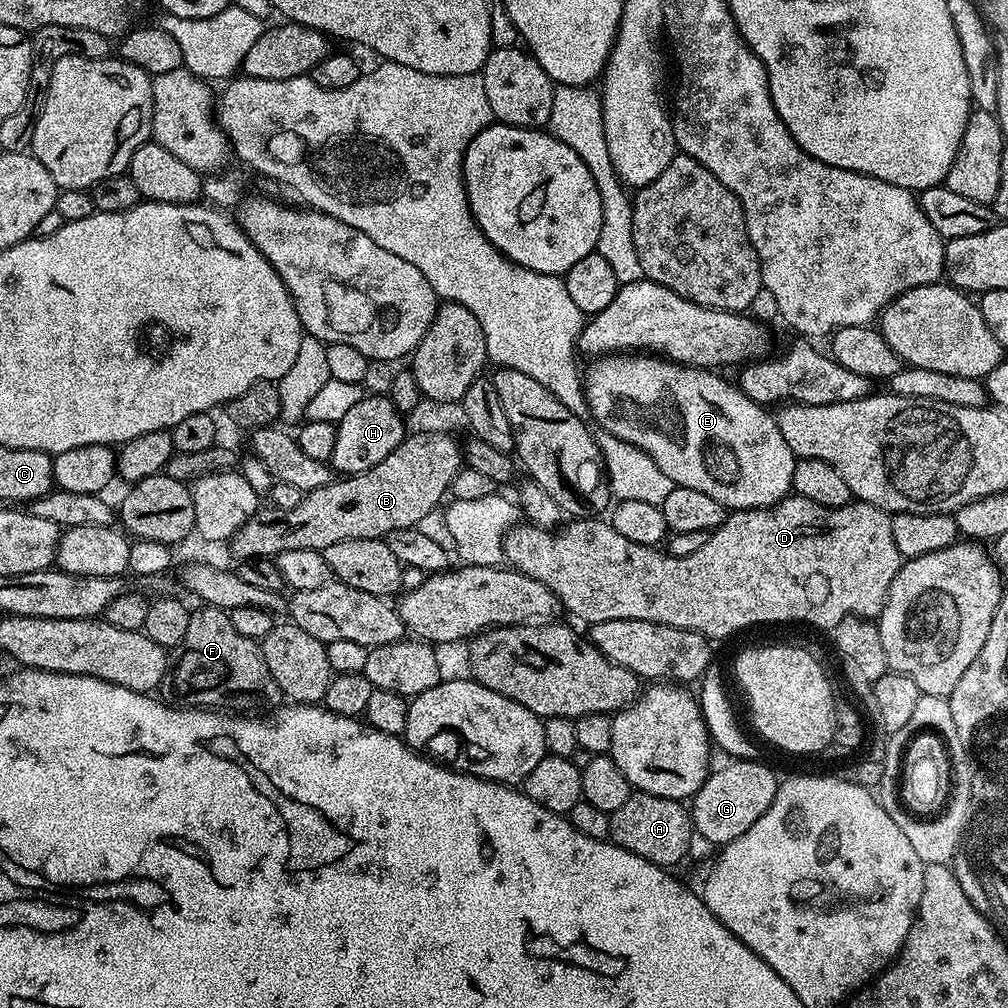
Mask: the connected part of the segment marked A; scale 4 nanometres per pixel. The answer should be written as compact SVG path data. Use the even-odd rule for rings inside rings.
M636 792L626 803L610 814L610 840L619 848L646 858L646 862L671 869L688 856L688 847L694 833L689 809L679 800L658 798L654 794Z

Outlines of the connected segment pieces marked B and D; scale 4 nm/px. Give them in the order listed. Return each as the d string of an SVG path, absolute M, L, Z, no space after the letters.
M416 432L405 436L404 441L372 469L356 475L333 479L325 488L307 493L294 510L271 506L261 507L232 536L230 547L237 561L275 558L286 550L321 551L334 542L347 540L379 540L403 528L423 525L423 520L441 507L440 499L449 495L452 480L462 467L462 444L444 432Z
M789 494L771 508L732 510L719 528L708 533L706 546L686 558L630 542L600 518L572 518L567 522L559 531L521 523L504 538L504 560L517 572L546 586L557 596L561 609L577 616L584 626L615 620L654 622L697 632L712 642L751 624L805 620L816 628L831 630L847 616L875 621L886 606L890 582L894 582L902 563L891 530L892 516L863 502L827 508L810 502L810 498Z

